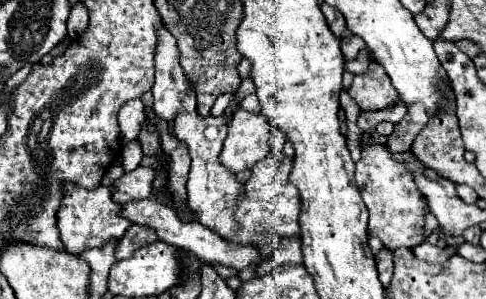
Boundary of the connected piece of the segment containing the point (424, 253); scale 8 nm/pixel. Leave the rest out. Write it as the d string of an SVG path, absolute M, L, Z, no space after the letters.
M421 243L421 245L417 245L415 249L413 249L413 253L415 253L415 257L419 257L419 259L425 259L425 261L429 261L429 263L445 263L447 259L449 259L449 255L451 255L451 251L445 251L443 247L437 247L437 245L431 245L431 243Z

